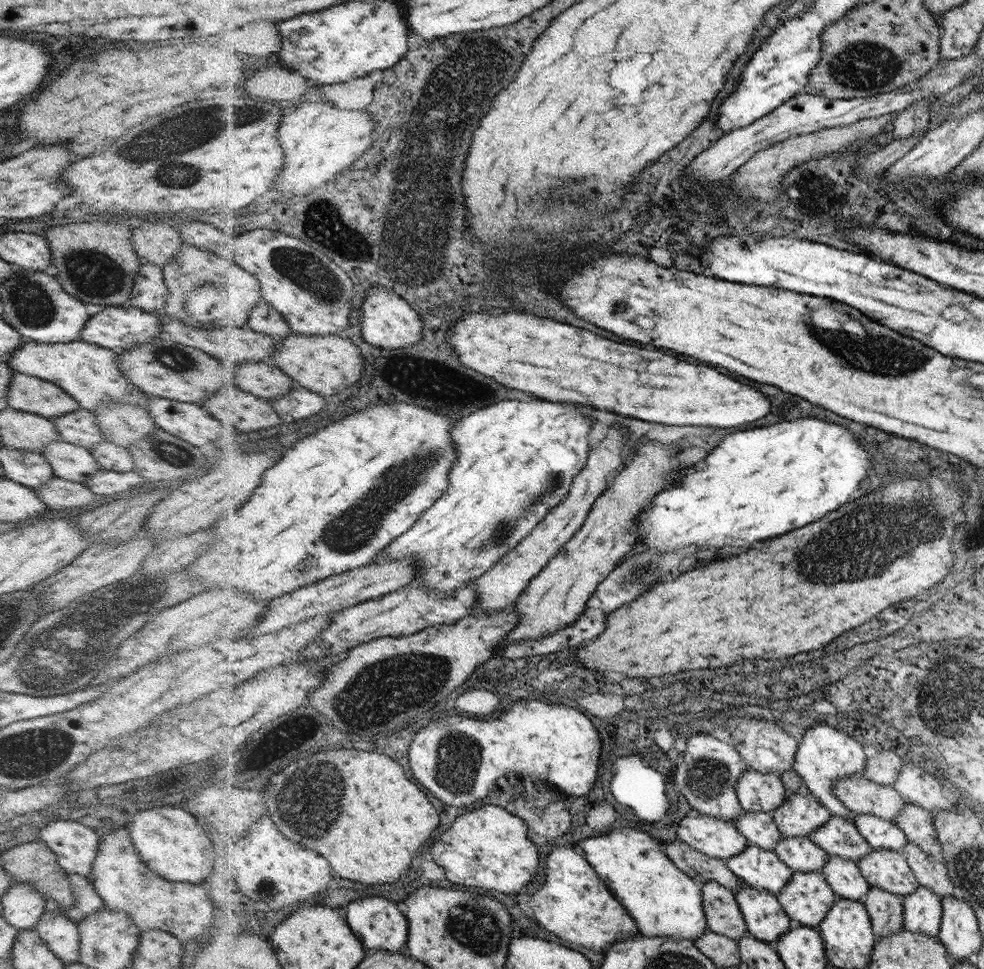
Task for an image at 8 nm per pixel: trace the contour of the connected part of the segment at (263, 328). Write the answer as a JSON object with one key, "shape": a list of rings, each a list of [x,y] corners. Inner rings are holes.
{"shape":[[[264,299],[255,306],[249,306],[248,308],[251,317],[245,325],[246,328],[258,330],[269,335],[276,334],[282,336],[286,336],[292,331],[284,315]]]}

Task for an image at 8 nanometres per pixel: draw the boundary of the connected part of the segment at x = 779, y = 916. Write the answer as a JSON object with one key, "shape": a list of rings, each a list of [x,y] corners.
{"shape":[[[745,883],[734,893],[746,919],[748,932],[754,938],[774,945],[791,929],[794,922],[783,909],[777,895],[747,886]]]}

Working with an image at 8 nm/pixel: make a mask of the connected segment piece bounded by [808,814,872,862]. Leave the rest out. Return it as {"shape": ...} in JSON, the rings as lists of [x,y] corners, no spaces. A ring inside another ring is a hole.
{"shape":[[[832,814],[831,820],[808,834],[808,838],[826,850],[829,856],[841,856],[852,862],[858,862],[872,851],[855,823],[843,816]]]}

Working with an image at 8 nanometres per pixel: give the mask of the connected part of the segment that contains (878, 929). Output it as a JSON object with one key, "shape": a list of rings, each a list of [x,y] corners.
{"shape":[[[870,886],[863,903],[871,915],[871,926],[877,937],[885,938],[896,934],[905,925],[904,900],[901,895]]]}

